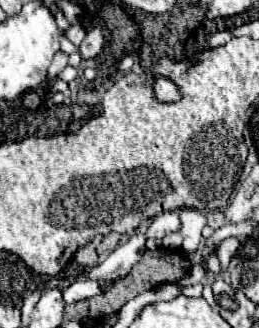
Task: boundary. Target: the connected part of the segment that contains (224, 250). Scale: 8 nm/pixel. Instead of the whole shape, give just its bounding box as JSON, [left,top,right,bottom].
[217,237,239,269]

